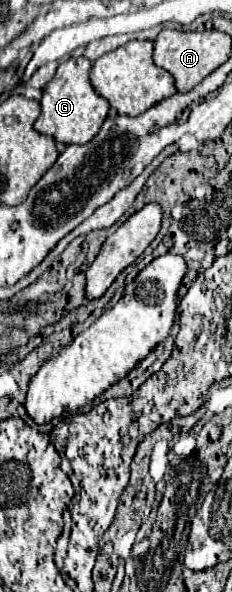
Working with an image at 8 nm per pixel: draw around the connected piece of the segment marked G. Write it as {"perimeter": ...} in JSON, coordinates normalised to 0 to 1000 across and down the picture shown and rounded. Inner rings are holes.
{"perimeter":[[[371,96],[293,100],[250,110],[233,133],[181,150],[181,167],[172,167],[181,191],[147,208],[147,218],[164,225],[207,228],[241,242],[276,242],[276,245],[310,245],[310,242],[362,245],[414,231],[414,225],[431,221],[457,201],[474,177],[448,164],[405,157],[379,133],[388,117],[397,117],[397,106]]]}

